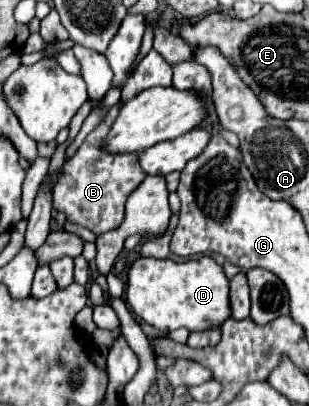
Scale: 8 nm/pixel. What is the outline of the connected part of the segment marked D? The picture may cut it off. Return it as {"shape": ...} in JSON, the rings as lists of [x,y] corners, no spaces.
{"shape":[[[210,256],[200,260],[174,262],[158,258],[136,258],[128,268],[126,300],[136,316],[146,324],[168,334],[176,328],[204,330],[208,326],[218,326],[230,316],[228,302],[228,278]]]}

